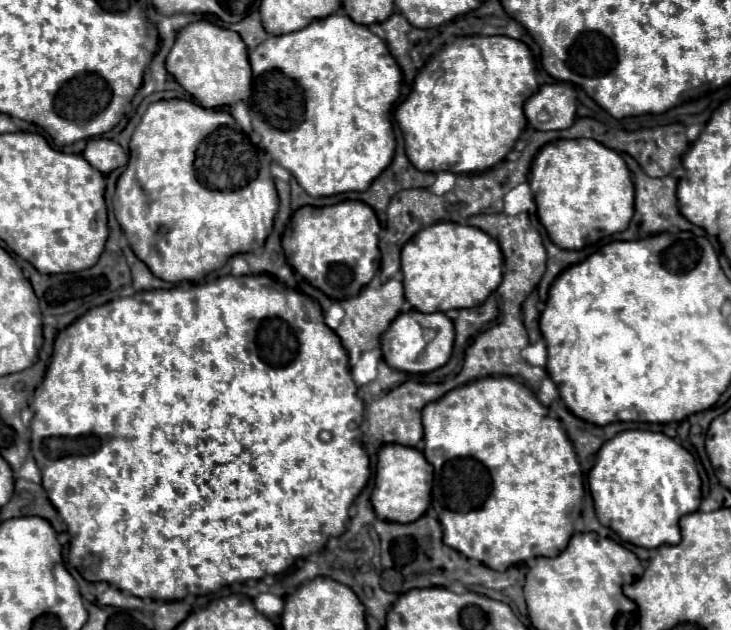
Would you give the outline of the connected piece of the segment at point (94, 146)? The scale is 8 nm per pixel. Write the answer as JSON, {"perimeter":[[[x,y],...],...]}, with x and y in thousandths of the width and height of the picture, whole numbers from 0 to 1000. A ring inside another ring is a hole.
{"perimeter":[[[124,219],[119,225],[119,235],[116,235],[114,248],[138,276],[149,276],[157,267],[171,263],[174,254],[176,254],[171,238],[160,225],[146,222],[146,219]]]}

